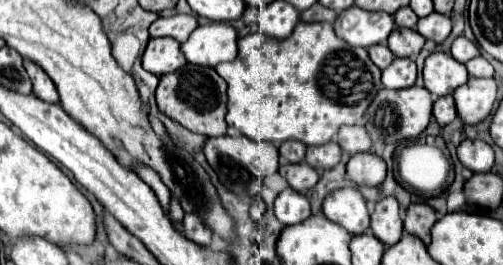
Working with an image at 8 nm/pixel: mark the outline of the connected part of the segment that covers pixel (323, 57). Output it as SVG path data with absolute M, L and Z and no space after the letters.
M299 22L293 34L285 40L275 40L265 34L247 34L239 38L239 54L233 62L215 68L227 82L227 124L241 130L247 138L263 142L299 140L307 146L331 142L343 124L359 124L371 98L383 88L381 70L369 60L365 48L355 48L335 36L329 22Z

